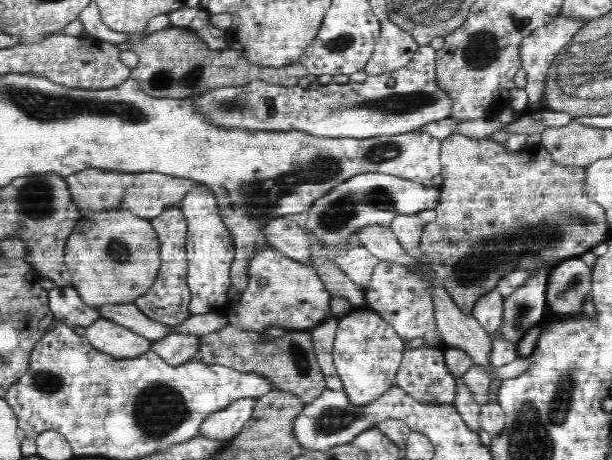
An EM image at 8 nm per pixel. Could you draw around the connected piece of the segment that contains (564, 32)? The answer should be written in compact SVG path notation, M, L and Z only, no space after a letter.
M558 16L549 23L549 26L541 26L541 28L531 36L527 36L523 42L521 42L521 50L519 54L521 57L522 68L527 71L527 85L525 91L528 95L528 104L525 112L529 112L528 108L542 109L543 106L543 92L545 88L545 82L549 74L549 68L555 63L557 54L563 53L564 49L568 47L568 43L572 40L572 37L581 29L586 26L588 22L580 20L579 18L562 18Z

